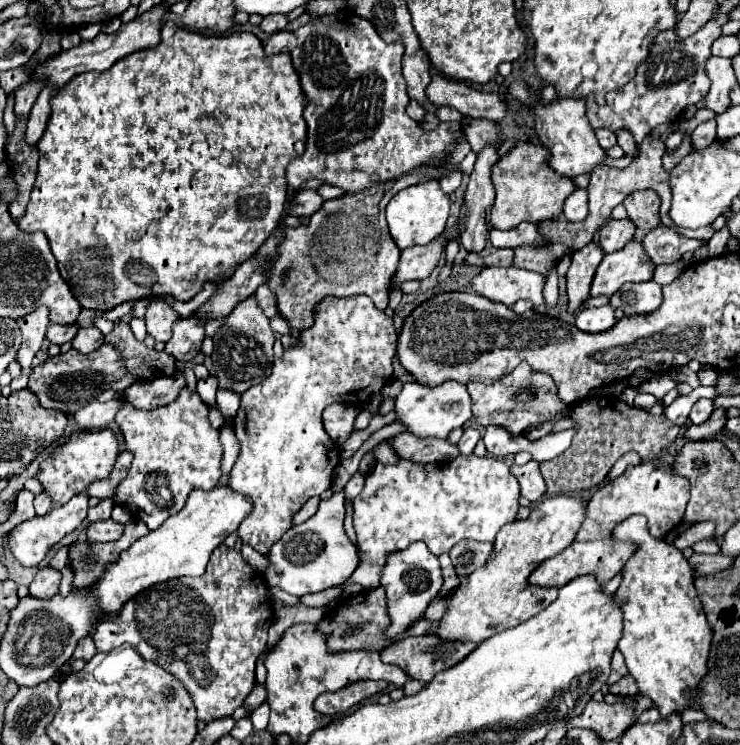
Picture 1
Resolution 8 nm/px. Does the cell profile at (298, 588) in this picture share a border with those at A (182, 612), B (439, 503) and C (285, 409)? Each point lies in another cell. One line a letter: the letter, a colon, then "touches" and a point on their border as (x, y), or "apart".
A: touches (265, 579)
B: touches (337, 584)
C: touches (278, 539)

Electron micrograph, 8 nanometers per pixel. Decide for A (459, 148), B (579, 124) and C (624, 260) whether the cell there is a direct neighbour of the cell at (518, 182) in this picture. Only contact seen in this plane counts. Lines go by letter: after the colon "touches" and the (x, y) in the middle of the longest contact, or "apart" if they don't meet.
A: apart
B: touches (549, 166)
C: apart

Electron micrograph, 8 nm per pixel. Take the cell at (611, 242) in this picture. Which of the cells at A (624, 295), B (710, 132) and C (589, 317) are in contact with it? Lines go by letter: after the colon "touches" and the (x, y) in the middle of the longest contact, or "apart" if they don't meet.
A: apart
B: apart
C: apart

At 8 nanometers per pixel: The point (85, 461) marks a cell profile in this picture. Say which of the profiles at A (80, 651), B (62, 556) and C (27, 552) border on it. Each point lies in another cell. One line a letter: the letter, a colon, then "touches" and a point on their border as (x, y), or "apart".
A: apart
B: apart
C: touches (70, 499)

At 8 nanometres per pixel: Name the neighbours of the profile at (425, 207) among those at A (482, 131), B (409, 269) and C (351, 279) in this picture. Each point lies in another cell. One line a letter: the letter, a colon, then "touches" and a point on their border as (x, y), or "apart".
A: apart
B: touches (421, 245)
C: touches (387, 204)

